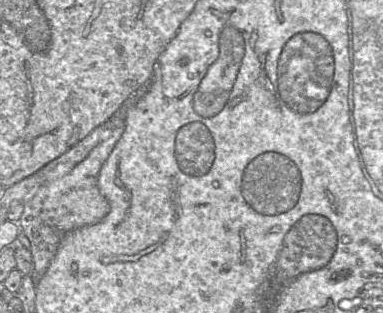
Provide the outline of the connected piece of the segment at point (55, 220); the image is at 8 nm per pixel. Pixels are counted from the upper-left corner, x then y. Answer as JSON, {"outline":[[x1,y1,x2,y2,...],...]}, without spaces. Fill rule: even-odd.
{"outline":[[118,111,112,117,111,133,103,139,88,156,76,165,68,174,42,185,38,191,24,202,24,212,20,218,23,232,31,243,33,270,31,278,37,286,50,266,63,237,70,231,99,223,109,212,109,202,100,193,98,175,121,137,125,121]]}

